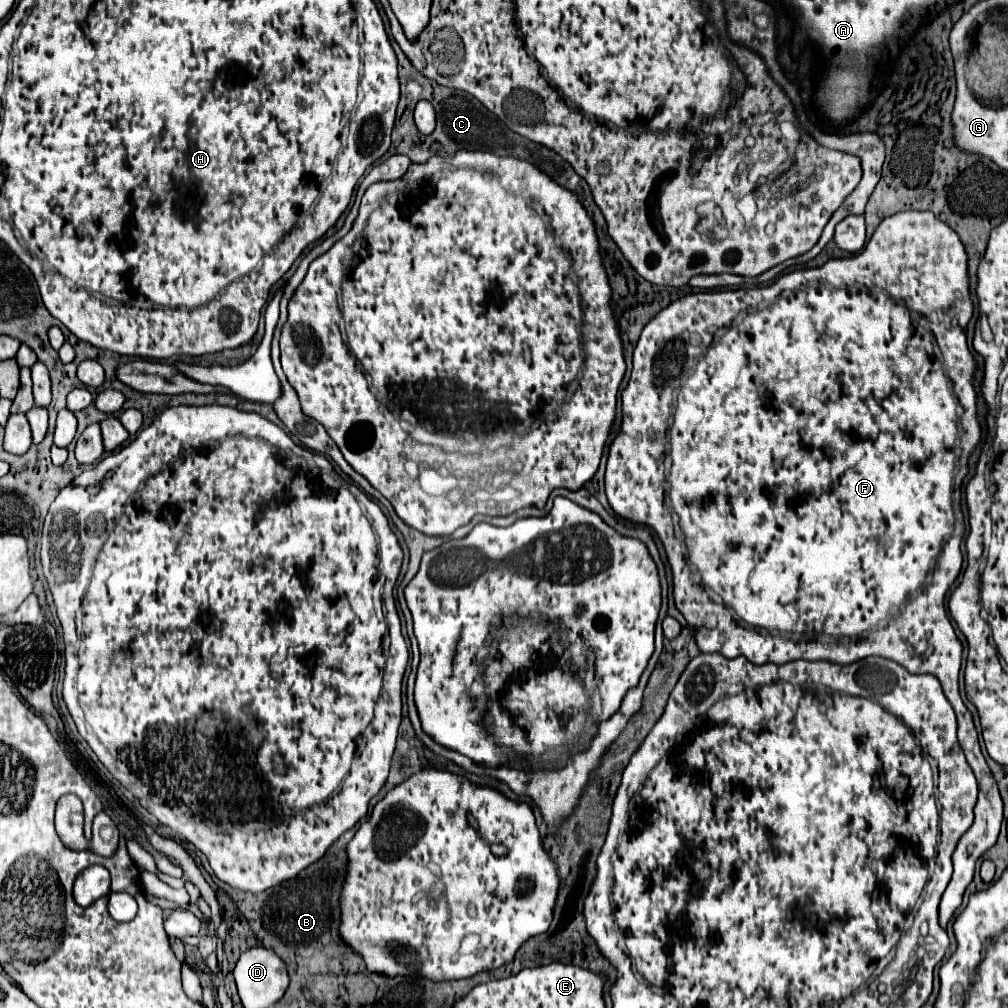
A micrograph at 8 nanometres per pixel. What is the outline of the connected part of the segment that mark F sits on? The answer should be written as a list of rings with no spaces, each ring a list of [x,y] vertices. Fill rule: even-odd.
[[[900,212],[896,216],[888,216],[880,222],[880,226],[874,230],[870,242],[866,248],[862,248],[858,254],[850,258],[840,260],[828,260],[824,266],[816,268],[797,268],[794,271],[782,275],[778,282],[766,288],[738,288],[738,290],[720,290],[720,292],[700,292],[684,296],[670,306],[666,306],[662,312],[658,312],[642,330],[640,340],[634,348],[634,368],[628,386],[622,392],[622,424],[616,434],[616,438],[610,444],[608,450],[608,464],[606,464],[606,496],[610,506],[616,514],[634,520],[644,522],[656,530],[656,534],[662,538],[662,544],[667,555],[667,561],[673,576],[673,597],[676,600],[676,608],[684,614],[690,626],[696,628],[696,642],[702,652],[720,652],[726,658],[746,656],[750,662],[756,664],[786,664],[790,660],[832,660],[838,664],[850,664],[856,660],[862,660],[866,656],[882,656],[898,662],[912,674],[934,674],[942,688],[946,698],[950,700],[952,708],[958,716],[958,742],[966,754],[968,764],[972,766],[976,780],[978,780],[978,802],[974,806],[974,824],[964,832],[960,838],[954,854],[952,854],[952,866],[954,874],[952,880],[942,896],[940,902],[940,926],[946,928],[950,918],[954,916],[956,908],[962,904],[964,890],[974,878],[974,866],[978,858],[996,844],[1000,824],[1002,824],[1002,798],[998,794],[996,780],[980,752],[976,728],[970,710],[964,706],[960,692],[958,692],[958,672],[962,662],[962,644],[952,628],[950,618],[946,616],[944,598],[950,588],[950,584],[956,580],[958,572],[962,568],[962,553],[960,550],[961,536],[952,536],[954,532],[954,516],[961,516],[961,486],[968,472],[968,456],[974,450],[974,446],[980,440],[980,424],[976,420],[976,392],[972,386],[972,374],[976,368],[976,360],[968,350],[966,344],[966,326],[972,318],[974,306],[970,300],[968,290],[968,256],[964,250],[964,244],[960,242],[958,234],[946,226],[942,220],[938,220],[932,212]],[[682,388],[678,396],[678,410],[674,414],[674,424],[669,432],[669,455],[672,458],[672,476],[668,478],[670,491],[668,500],[674,512],[680,516],[680,528],[684,534],[684,554],[676,554],[674,548],[682,548],[682,542],[676,538],[672,516],[664,504],[664,468],[656,470],[656,448],[660,448],[660,440],[664,440],[668,432],[668,418],[672,414],[672,400],[674,392]],[[646,474],[656,474],[654,480],[646,482]],[[690,566],[694,566],[700,574],[702,586],[696,586],[690,578]],[[708,590],[716,592],[722,598],[722,604],[716,604]],[[714,612],[718,618],[716,628],[708,630],[702,626],[704,618]],[[772,630],[784,632],[806,632],[806,634],[828,634],[834,640],[820,642],[816,640],[816,646],[798,646],[798,640],[792,636],[770,634]]]

